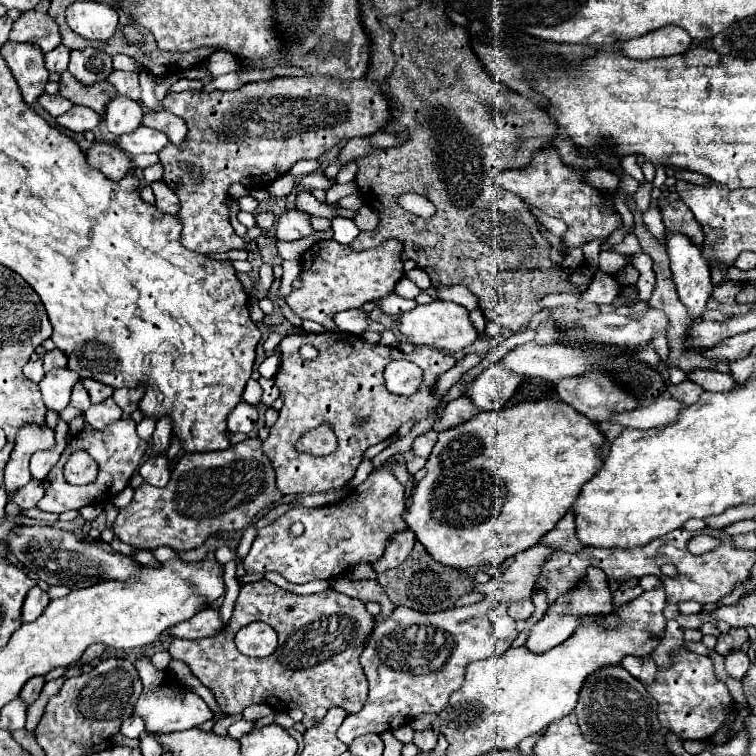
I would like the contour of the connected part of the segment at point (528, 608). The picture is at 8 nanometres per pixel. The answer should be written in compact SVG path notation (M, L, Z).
M530 598L520 600L520 602L512 602L512 606L508 608L508 614L514 620L528 620L534 614L534 604Z

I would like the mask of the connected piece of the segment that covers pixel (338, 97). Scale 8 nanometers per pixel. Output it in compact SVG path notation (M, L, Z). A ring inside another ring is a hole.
M300 76L300 78L274 78L268 82L248 82L232 92L204 92L187 90L167 95L162 102L168 112L180 116L186 126L186 142L176 146L168 144L158 152L160 164L164 166L162 182L178 196L180 212L178 220L182 224L180 242L184 248L200 254L228 252L232 248L248 246L230 224L230 210L226 206L228 188L238 182L250 190L270 186L278 176L286 174L298 160L320 158L326 150L342 142L344 138L356 138L374 134L386 126L390 112L388 100L380 92L376 82L366 78L350 82L334 82L330 78Z

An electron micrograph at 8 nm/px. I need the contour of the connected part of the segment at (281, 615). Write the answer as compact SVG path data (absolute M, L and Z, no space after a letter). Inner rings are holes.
M262 578L258 582L250 582L240 588L240 596L236 600L232 618L228 626L220 630L220 634L202 640L174 638L168 652L174 660L182 660L184 664L188 664L192 674L212 690L222 712L238 714L252 704L268 704L270 708L274 708L274 712L288 712L292 708L300 708L304 712L304 726L312 728L328 712L330 706L340 706L348 714L354 714L356 710L360 710L360 706L364 706L368 694L368 680L364 678L358 658L366 646L366 638L372 632L372 628L374 628L374 616L368 614L364 602L358 598L340 594L334 588L310 596L296 596L272 584L270 580ZM254 620L266 622L276 630L278 648L272 656L248 658L236 650L234 646L236 632Z

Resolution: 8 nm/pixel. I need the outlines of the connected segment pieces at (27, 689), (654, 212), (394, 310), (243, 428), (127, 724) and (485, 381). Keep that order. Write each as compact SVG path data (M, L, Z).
M36 676L36 678L30 678L26 684L24 684L24 690L20 692L20 696L26 700L26 706L30 706L42 692L44 688L44 678L42 676Z
M650 206L650 210L644 212L642 220L644 220L644 226L648 228L648 232L654 232L656 234L656 240L666 246L666 232L664 232L664 222L662 222L660 210L654 208L654 206Z
M390 294L390 296L384 296L382 300L378 300L378 308L386 314L404 314L406 310L412 310L416 308L416 300L406 300L406 298L400 298L396 294Z
M240 402L228 416L228 430L230 432L244 432L248 434L258 420L256 406L250 406L246 402Z
M132 716L132 718L128 718L128 720L122 722L120 732L122 732L126 738L140 738L142 732L144 732L144 722L142 722L138 716Z
M494 362L472 382L468 396L480 410L500 410L512 398L520 382L520 374L506 370L502 362Z

